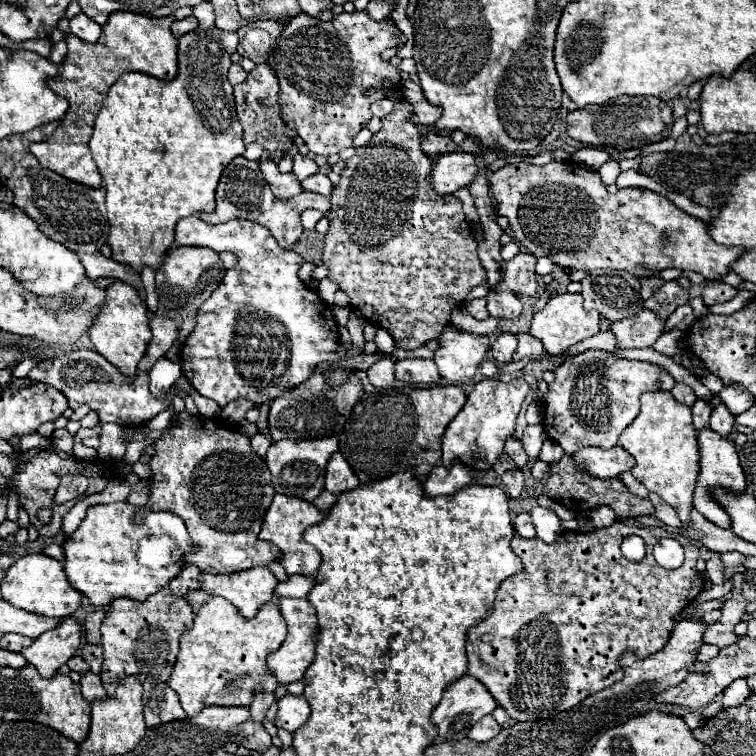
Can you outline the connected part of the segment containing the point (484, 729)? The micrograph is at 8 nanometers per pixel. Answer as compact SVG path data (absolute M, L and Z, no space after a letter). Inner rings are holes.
M486 715L486 717L482 717L474 727L472 727L472 731L468 733L468 737L472 739L472 741L490 741L492 737L496 737L498 733L500 733L500 725L494 721L494 717L492 715Z

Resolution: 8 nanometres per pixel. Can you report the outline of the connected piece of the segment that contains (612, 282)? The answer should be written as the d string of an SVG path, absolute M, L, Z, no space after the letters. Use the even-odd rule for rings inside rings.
M592 271L582 281L582 297L586 309L596 309L610 321L632 317L644 307L644 299L640 295L640 281L626 271Z

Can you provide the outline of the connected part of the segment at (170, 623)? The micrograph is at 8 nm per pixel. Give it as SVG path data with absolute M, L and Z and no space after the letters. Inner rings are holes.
M160 589L150 595L146 601L134 601L128 597L114 599L108 605L106 619L102 623L102 685L108 695L116 693L118 679L124 675L138 675L142 681L166 681L172 673L176 655L178 655L178 639L182 631L192 625L194 613L186 597L174 595L170 589Z

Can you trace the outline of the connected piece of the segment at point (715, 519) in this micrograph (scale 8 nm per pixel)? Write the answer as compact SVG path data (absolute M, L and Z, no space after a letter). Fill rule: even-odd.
M706 427L706 429L698 431L698 453L700 453L700 475L698 475L696 489L694 489L694 509L700 511L710 523L714 523L722 529L728 529L730 517L728 517L726 509L716 501L714 493L718 487L726 489L730 493L746 493L746 489L748 489L746 477L744 477L740 461L738 461L736 445L730 439L716 433L712 427Z

